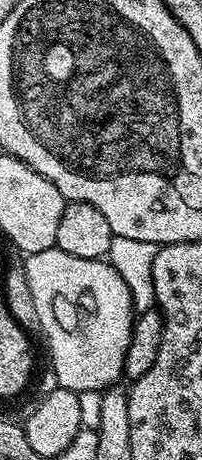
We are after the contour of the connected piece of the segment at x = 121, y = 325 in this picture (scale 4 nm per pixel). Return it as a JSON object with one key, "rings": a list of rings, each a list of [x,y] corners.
{"rings":[[[55,248],[46,252],[29,254],[23,259],[24,261],[24,278],[28,281],[28,294],[32,297],[32,306],[36,309],[36,318],[40,321],[40,326],[44,329],[44,338],[48,341],[48,354],[52,357],[52,374],[56,377],[54,380],[56,386],[61,386],[67,390],[85,392],[84,390],[96,390],[103,392],[117,385],[116,381],[121,381],[124,372],[124,361],[126,360],[126,348],[130,344],[132,335],[132,323],[134,321],[134,311],[132,308],[132,297],[130,288],[126,288],[126,280],[118,276],[116,269],[112,267],[111,262],[95,258],[94,260],[82,260],[82,256],[70,256],[66,252]]]}

